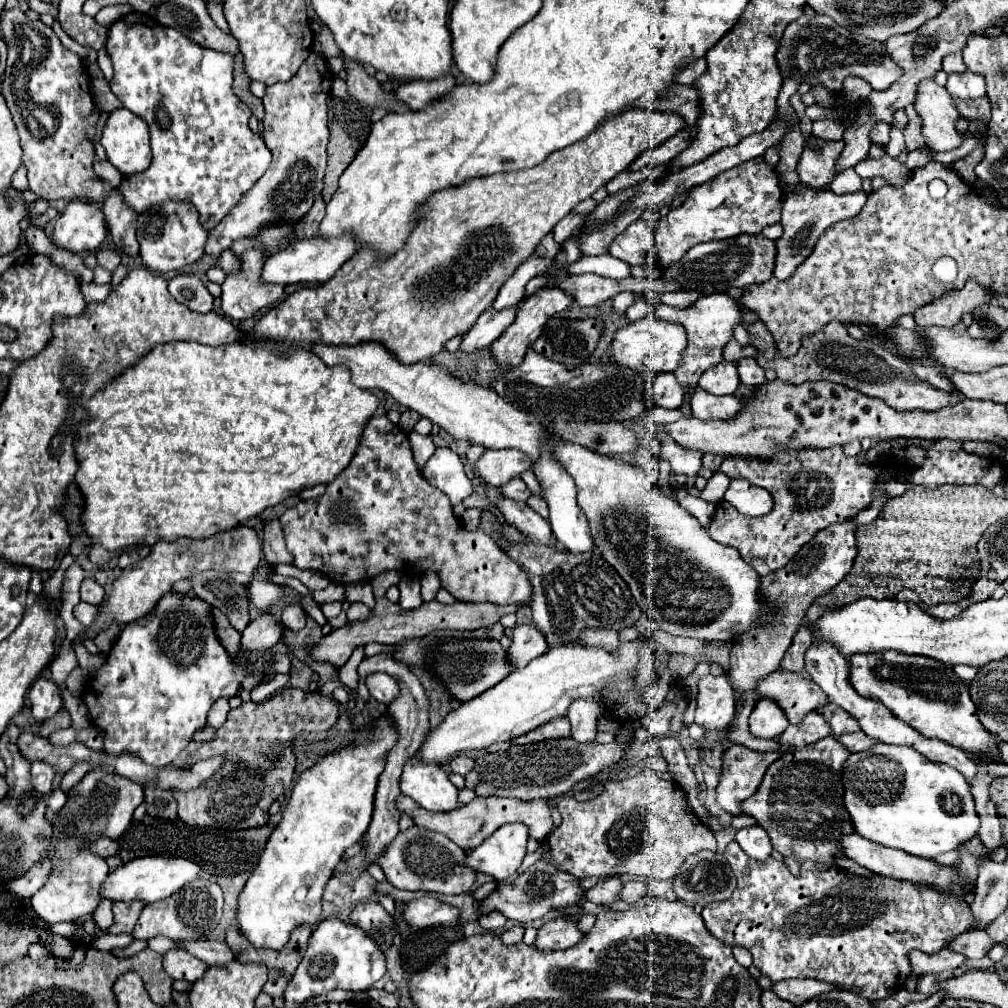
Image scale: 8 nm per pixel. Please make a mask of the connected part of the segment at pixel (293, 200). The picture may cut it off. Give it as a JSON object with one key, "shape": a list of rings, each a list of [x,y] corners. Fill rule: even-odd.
{"shape":[[[311,52],[291,82],[267,86],[263,96],[265,118],[263,118],[263,140],[273,154],[271,166],[257,180],[243,202],[227,214],[211,232],[205,244],[205,254],[217,256],[229,250],[235,240],[255,238],[267,226],[297,224],[301,216],[309,212],[317,194],[323,190],[323,176],[327,164],[327,100],[333,84],[333,72],[327,60],[319,52]]]}

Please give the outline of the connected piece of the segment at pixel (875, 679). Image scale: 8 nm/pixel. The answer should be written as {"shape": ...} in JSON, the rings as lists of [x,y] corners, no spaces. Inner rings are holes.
{"shape":[[[893,650],[879,654],[855,654],[855,658],[849,662],[851,684],[855,684],[855,690],[859,690],[859,694],[865,698],[881,700],[891,714],[895,714],[895,718],[907,722],[919,734],[927,738],[939,738],[983,760],[1003,762],[999,754],[999,740],[977,720],[969,688],[951,666],[933,658],[895,654]]]}

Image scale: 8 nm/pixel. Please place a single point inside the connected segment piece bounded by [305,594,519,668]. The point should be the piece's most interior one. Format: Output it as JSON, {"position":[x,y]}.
{"position":[389,624]}

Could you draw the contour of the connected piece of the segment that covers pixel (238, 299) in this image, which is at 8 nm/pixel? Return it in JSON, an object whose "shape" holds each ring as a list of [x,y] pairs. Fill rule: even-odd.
{"shape":[[[225,278],[223,282],[223,312],[231,320],[243,322],[255,316],[263,306],[275,304],[281,294],[283,286],[259,286],[259,282],[251,282],[245,278]]]}

